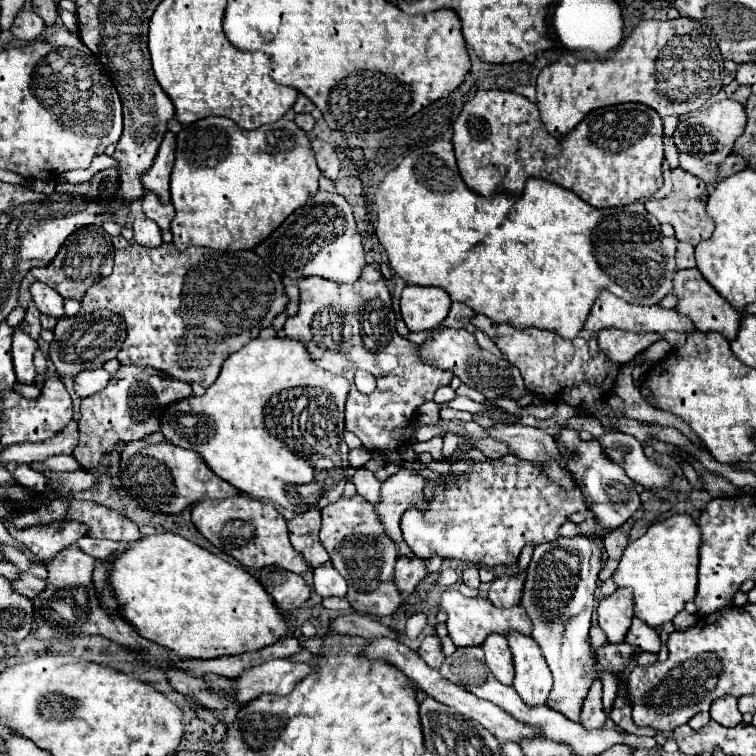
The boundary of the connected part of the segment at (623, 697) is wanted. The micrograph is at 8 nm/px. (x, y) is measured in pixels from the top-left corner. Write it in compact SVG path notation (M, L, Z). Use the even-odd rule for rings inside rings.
M619 687L619 695L613 703L613 709L611 709L611 719L617 723L617 727L625 729L627 733L637 733L637 735L649 735L653 737L657 731L651 729L651 727L637 727L631 719L631 705L627 701L627 693L623 687Z

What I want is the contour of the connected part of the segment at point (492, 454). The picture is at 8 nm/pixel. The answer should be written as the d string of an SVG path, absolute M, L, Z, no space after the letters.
M473 439L473 443L475 443L477 449L481 449L481 451L485 453L485 457L489 457L489 459L499 459L501 455L507 453L505 443L495 441L495 439L481 439L481 441L475 441L475 439Z

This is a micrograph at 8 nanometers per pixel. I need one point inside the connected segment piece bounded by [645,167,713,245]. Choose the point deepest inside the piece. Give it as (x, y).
(684, 208)

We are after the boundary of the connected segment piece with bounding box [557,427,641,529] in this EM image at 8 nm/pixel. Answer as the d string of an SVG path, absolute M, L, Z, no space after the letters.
M565 427L557 437L557 447L567 465L567 471L575 477L577 485L581 487L587 499L589 509L595 513L597 521L603 527L611 527L611 529L619 527L639 509L641 501L639 501L639 493L635 491L635 483L627 477L627 473L623 473L621 465L615 465L615 461L611 461L603 453L603 447L599 445L597 439L583 441L579 437L579 431Z

